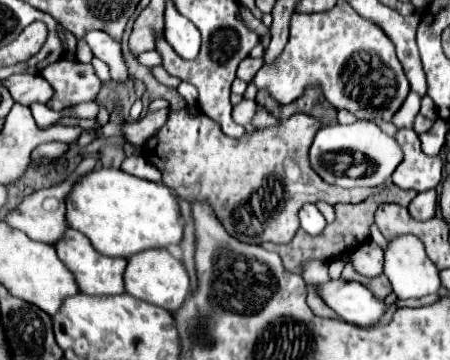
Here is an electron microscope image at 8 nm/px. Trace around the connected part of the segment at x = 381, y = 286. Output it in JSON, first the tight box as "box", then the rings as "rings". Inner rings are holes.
{"box":[357,273,391,299],"rings":[[[359,273],[357,281],[359,281],[361,285],[365,285],[369,291],[373,291],[373,293],[375,293],[377,297],[381,297],[381,299],[385,299],[385,297],[391,293],[391,285],[389,285],[389,279],[387,279],[385,275],[379,275],[379,277],[369,279],[369,277],[363,277],[363,275]]]}

